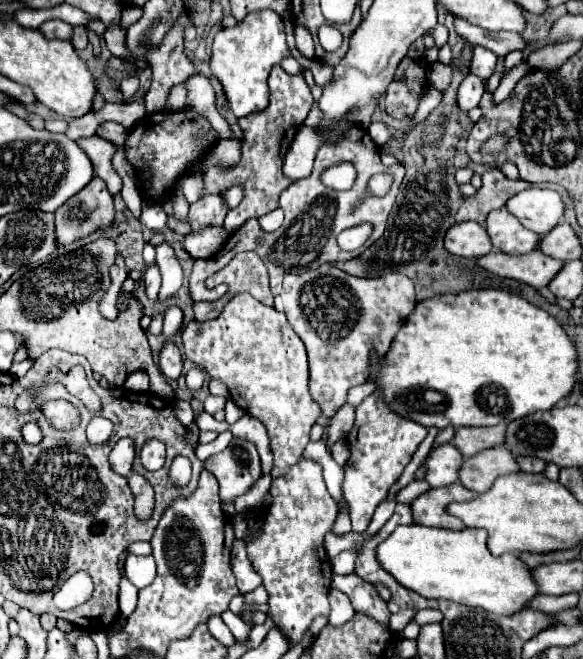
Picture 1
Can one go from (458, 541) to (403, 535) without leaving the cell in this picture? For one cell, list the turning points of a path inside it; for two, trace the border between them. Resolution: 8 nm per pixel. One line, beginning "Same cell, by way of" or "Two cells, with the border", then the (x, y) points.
Same cell, by way of (430, 536)

